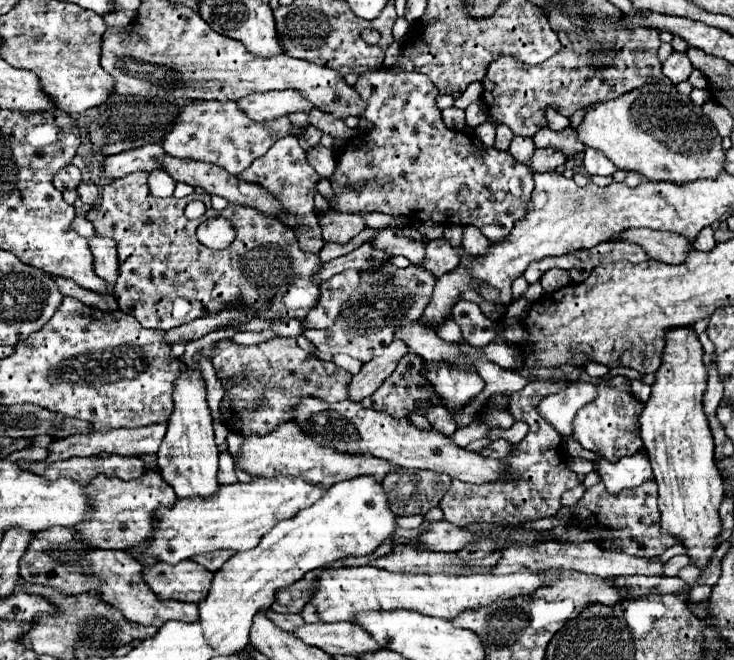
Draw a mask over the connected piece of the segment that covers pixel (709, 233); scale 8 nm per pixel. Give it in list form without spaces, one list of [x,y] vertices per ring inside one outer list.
[[[704,228],[704,230],[700,232],[700,236],[696,238],[696,242],[694,242],[694,248],[696,248],[696,250],[710,252],[714,246],[716,246],[716,240],[714,240],[714,230],[712,230],[712,228]]]

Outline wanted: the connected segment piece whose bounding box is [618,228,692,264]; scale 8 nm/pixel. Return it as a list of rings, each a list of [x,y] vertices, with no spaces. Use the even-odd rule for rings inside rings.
[[[646,228],[624,232],[618,240],[640,244],[642,248],[646,248],[646,252],[650,252],[650,258],[666,264],[682,264],[692,250],[690,242],[682,236],[672,236],[670,232],[650,232]]]

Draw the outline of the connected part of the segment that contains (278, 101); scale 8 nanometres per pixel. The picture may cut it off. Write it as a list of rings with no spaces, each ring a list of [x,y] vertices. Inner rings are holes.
[[[266,92],[266,94],[250,94],[240,98],[238,108],[252,120],[270,120],[288,116],[292,112],[308,112],[314,108],[310,102],[302,100],[296,92]]]

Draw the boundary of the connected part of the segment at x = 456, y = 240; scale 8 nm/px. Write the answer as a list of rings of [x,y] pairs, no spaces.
[[[448,224],[446,230],[444,230],[444,236],[450,240],[450,244],[458,246],[462,242],[462,226],[456,226],[456,224]]]

